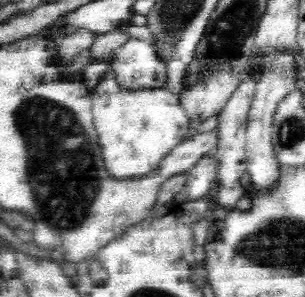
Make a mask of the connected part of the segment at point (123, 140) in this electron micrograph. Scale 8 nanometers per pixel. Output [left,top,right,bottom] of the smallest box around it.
[92,69,190,182]

